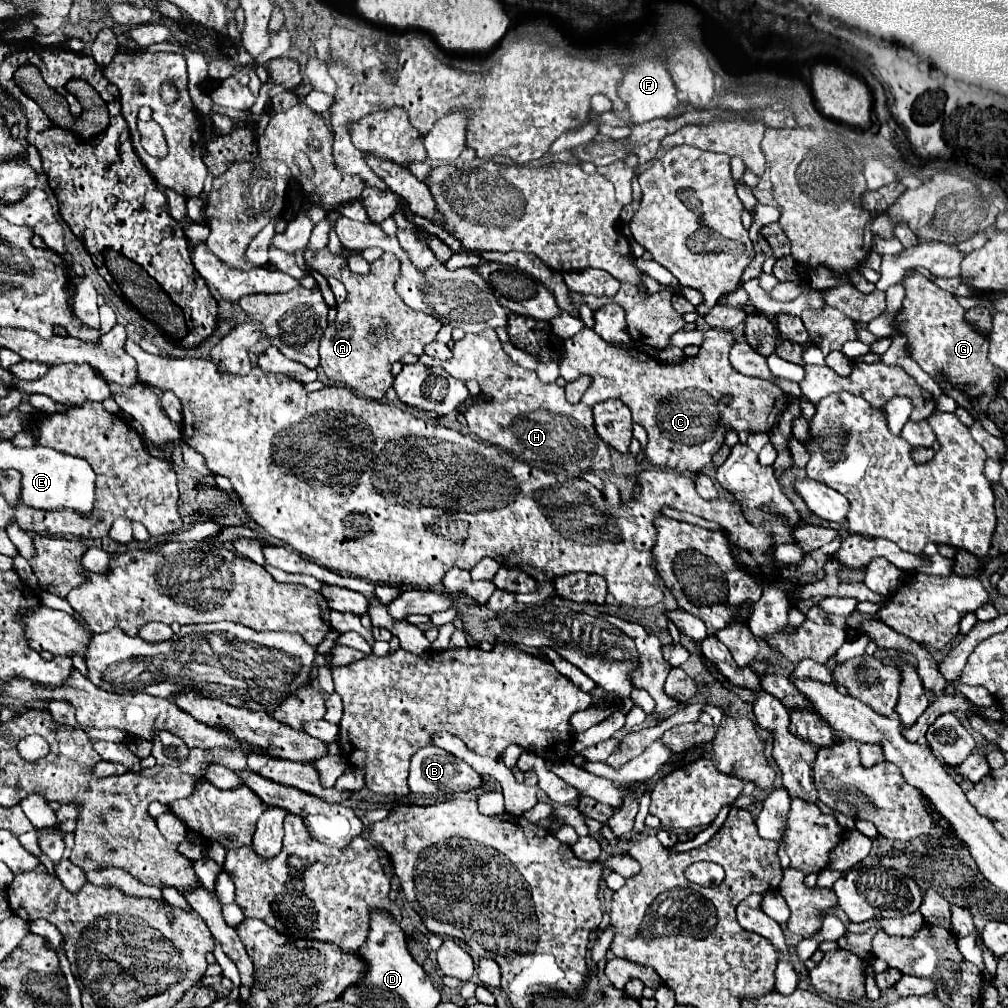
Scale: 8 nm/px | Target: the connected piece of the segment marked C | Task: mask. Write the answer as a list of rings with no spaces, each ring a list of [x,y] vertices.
[[[581,329],[577,335],[565,341],[565,355],[561,361],[561,377],[565,381],[575,381],[583,375],[591,379],[589,389],[583,393],[581,401],[593,407],[599,401],[619,399],[623,401],[633,417],[633,423],[639,423],[647,435],[649,445],[645,447],[645,457],[657,467],[669,467],[675,471],[701,473],[705,465],[711,463],[711,457],[721,449],[727,431],[747,431],[747,433],[769,433],[775,419],[781,415],[787,395],[783,389],[769,379],[747,377],[735,371],[729,363],[729,349],[735,343],[733,335],[721,329],[709,329],[703,333],[703,343],[699,345],[699,355],[685,357],[679,363],[663,363],[639,349],[617,347],[603,341],[593,329]]]

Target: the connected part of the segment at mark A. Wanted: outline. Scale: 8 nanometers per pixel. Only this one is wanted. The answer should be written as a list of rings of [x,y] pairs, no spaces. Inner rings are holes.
[[[329,249],[307,251],[303,257],[307,267],[321,273],[323,277],[339,279],[347,287],[347,301],[337,307],[337,319],[325,329],[319,345],[321,367],[325,375],[333,383],[347,385],[367,399],[383,399],[383,395],[393,383],[391,365],[405,353],[423,355],[425,345],[435,341],[435,335],[441,329],[441,321],[427,313],[413,311],[397,295],[395,281],[401,275],[401,269],[399,259],[393,253],[383,253],[379,261],[373,261],[369,275],[353,273],[349,265],[343,263],[341,257],[335,257]],[[373,329],[379,329],[387,337],[381,347],[371,345],[365,339],[367,333]]]

